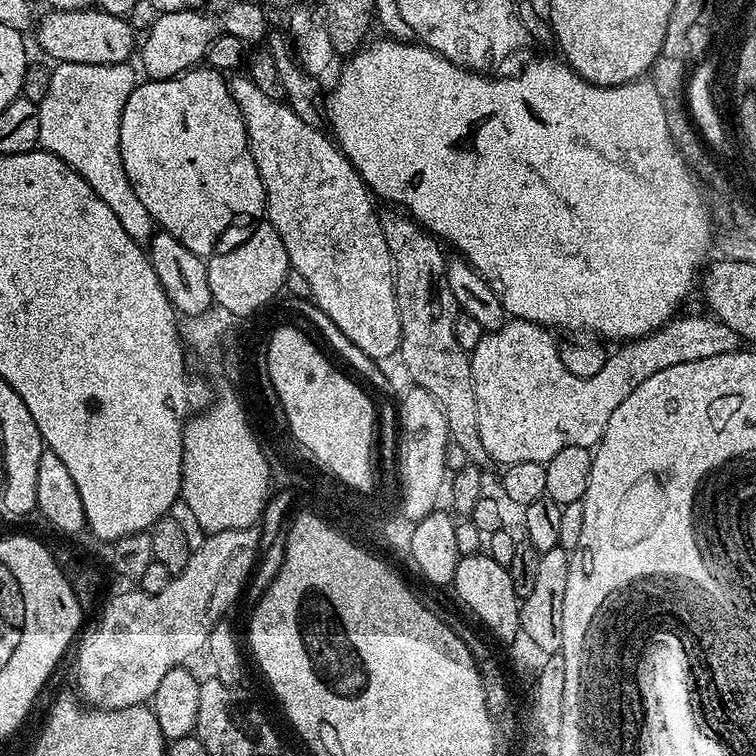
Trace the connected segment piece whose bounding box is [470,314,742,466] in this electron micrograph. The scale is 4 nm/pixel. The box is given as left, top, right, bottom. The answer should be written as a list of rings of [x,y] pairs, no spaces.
[[[703,314],[704,316],[683,316],[677,315],[675,318],[663,324],[657,332],[652,332],[648,336],[639,336],[637,340],[630,340],[619,345],[620,349],[609,355],[608,361],[602,366],[602,370],[598,370],[598,374],[593,376],[575,376],[570,374],[570,370],[566,370],[566,366],[562,366],[560,361],[560,353],[558,344],[552,341],[553,333],[547,328],[541,328],[538,324],[531,324],[528,320],[509,319],[496,332],[485,334],[478,342],[478,346],[470,354],[472,362],[472,377],[474,378],[474,394],[478,398],[478,434],[482,434],[482,446],[486,448],[491,459],[501,466],[509,466],[522,462],[534,462],[545,465],[550,458],[554,458],[554,454],[558,454],[558,450],[566,450],[566,446],[582,446],[589,450],[595,449],[599,444],[602,434],[606,430],[606,422],[610,422],[610,414],[614,414],[614,410],[618,410],[618,406],[622,406],[622,402],[626,402],[626,398],[630,394],[634,394],[634,390],[638,390],[638,386],[642,386],[642,382],[646,382],[646,378],[650,378],[650,374],[658,374],[658,370],[666,370],[670,366],[682,366],[682,362],[698,362],[698,358],[714,358],[714,354],[730,354],[731,352],[739,352],[742,348],[740,336],[734,330],[730,330],[730,326],[726,326],[715,316],[711,314]]]

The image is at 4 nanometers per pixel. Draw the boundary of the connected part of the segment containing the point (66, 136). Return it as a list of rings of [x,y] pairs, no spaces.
[[[57,63],[52,68],[50,78],[50,90],[46,90],[46,98],[40,103],[38,114],[38,134],[40,135],[39,147],[43,151],[54,154],[66,162],[88,183],[90,190],[118,214],[118,222],[142,246],[142,236],[151,241],[158,225],[152,219],[150,210],[138,198],[134,186],[130,186],[130,178],[126,178],[126,166],[122,166],[122,154],[120,153],[120,123],[122,122],[122,110],[126,106],[126,98],[130,98],[132,91],[136,89],[138,77],[132,69],[131,63],[123,64],[66,64]]]

